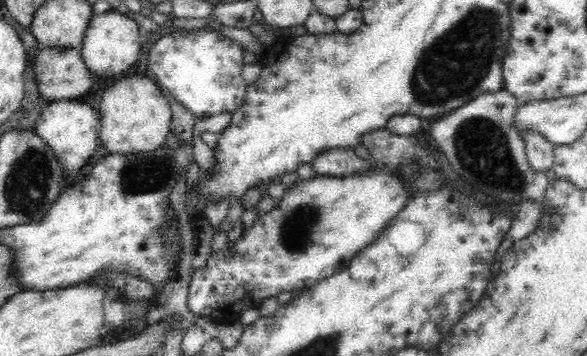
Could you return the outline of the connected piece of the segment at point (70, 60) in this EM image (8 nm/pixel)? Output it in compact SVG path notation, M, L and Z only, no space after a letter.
M44 47L35 58L35 83L47 102L86 94L92 88L92 78L79 47Z

